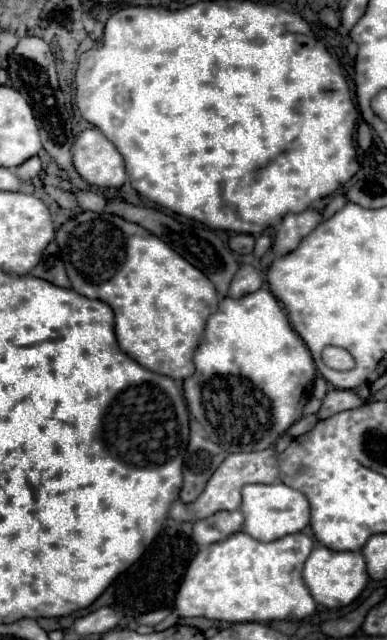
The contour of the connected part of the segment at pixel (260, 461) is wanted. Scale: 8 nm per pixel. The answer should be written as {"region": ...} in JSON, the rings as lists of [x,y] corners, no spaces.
{"region":[[[264,449],[264,451],[256,451],[256,453],[230,453],[222,465],[216,469],[216,473],[210,477],[210,481],[206,483],[206,489],[202,491],[202,495],[190,503],[184,505],[182,501],[172,503],[170,507],[170,517],[174,521],[196,521],[200,517],[208,517],[216,511],[234,511],[240,507],[240,491],[246,483],[274,483],[278,479],[278,459],[276,459],[276,451],[274,449]]]}

